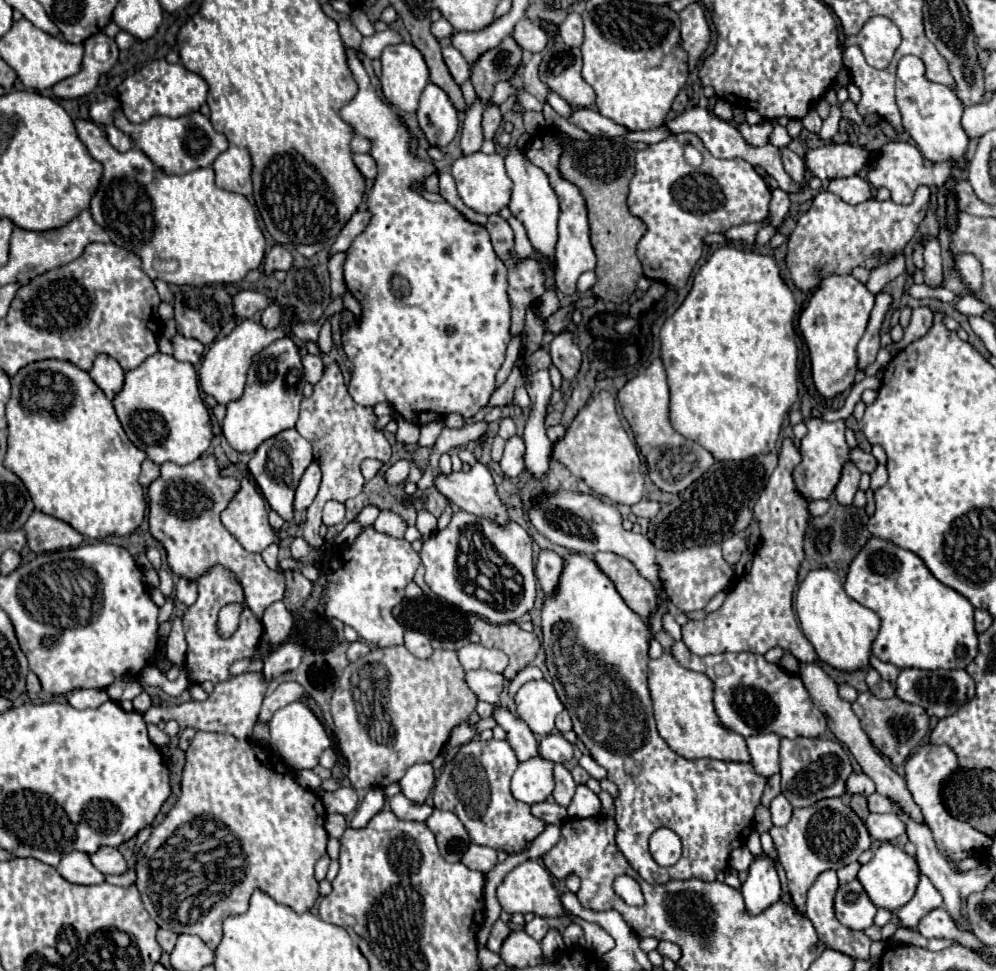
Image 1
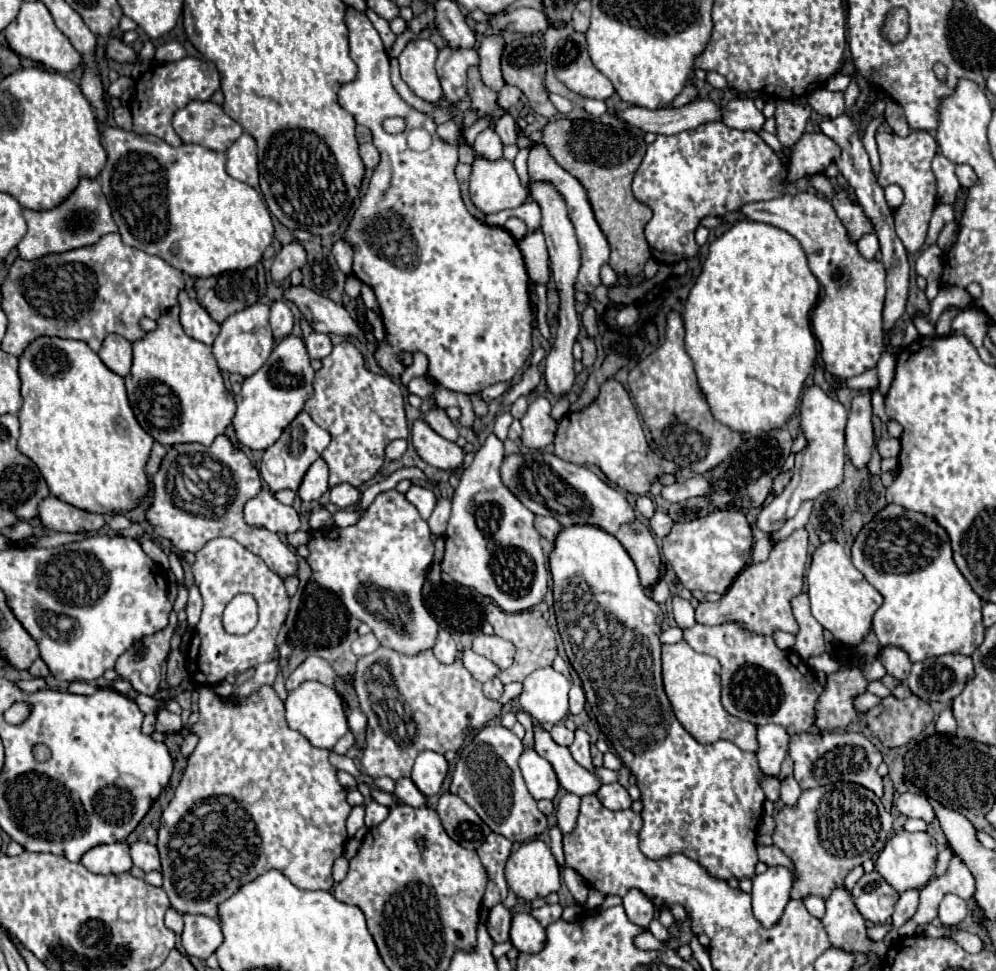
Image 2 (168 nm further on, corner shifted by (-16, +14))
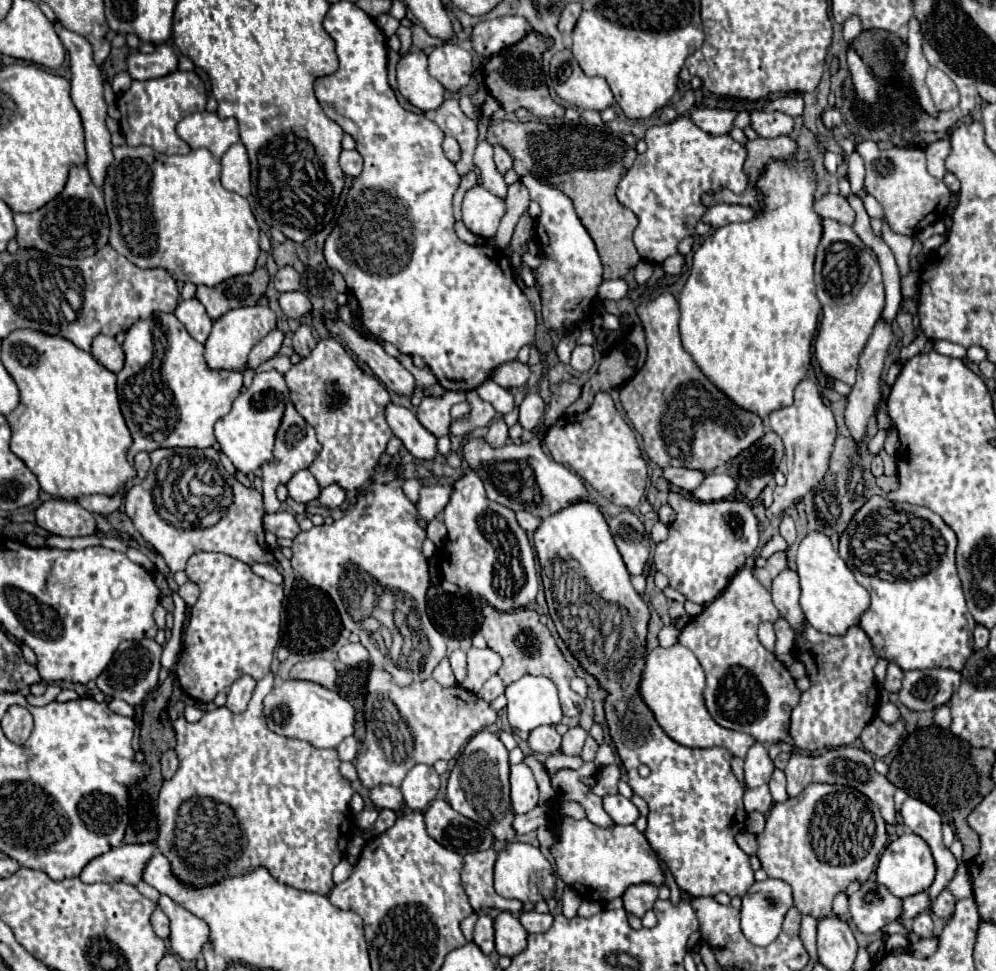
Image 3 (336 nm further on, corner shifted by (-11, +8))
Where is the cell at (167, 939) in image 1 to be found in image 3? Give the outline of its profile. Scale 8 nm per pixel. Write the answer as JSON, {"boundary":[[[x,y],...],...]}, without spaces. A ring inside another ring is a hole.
{"boundary":[[[155,908],[155,912],[151,914],[151,926],[159,938],[163,940],[169,938],[169,920],[161,908]]]}

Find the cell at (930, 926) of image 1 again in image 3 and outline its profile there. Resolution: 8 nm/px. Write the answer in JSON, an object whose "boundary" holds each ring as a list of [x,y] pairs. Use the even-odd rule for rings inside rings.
{"boundary":[[[943,890],[937,896],[937,900],[931,904],[931,910],[933,910],[933,914],[937,914],[941,918],[951,918],[951,914],[955,910],[955,898],[953,898],[953,894],[949,890]]]}

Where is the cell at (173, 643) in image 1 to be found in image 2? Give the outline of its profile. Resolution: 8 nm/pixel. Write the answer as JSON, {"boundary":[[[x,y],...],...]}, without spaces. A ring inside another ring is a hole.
{"boundary":[[[192,586],[190,590],[190,596],[188,596],[188,606],[186,606],[186,614],[188,614],[188,626],[196,626],[196,622],[200,620],[200,610],[202,610],[202,598],[200,598],[200,592],[196,586]]]}

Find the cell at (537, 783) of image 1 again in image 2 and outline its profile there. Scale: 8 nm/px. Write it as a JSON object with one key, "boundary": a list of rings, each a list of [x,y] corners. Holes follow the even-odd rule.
{"boundary":[[[526,750],[520,758],[520,770],[530,794],[536,800],[542,800],[542,798],[552,800],[556,796],[560,784],[552,764],[546,758],[538,756],[534,750]]]}

